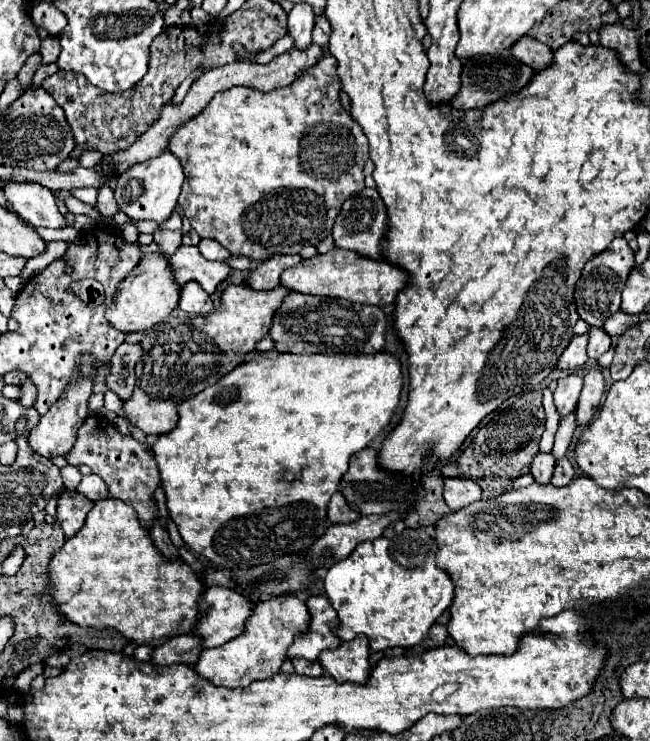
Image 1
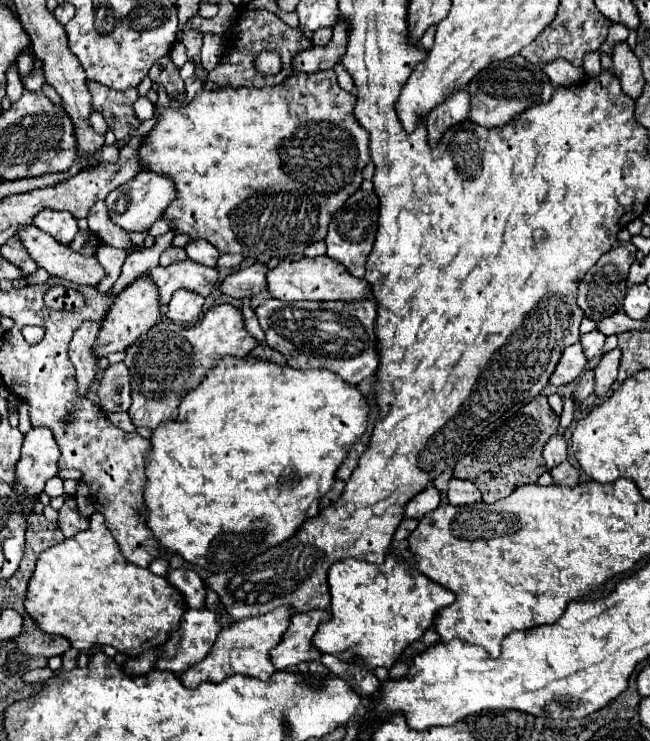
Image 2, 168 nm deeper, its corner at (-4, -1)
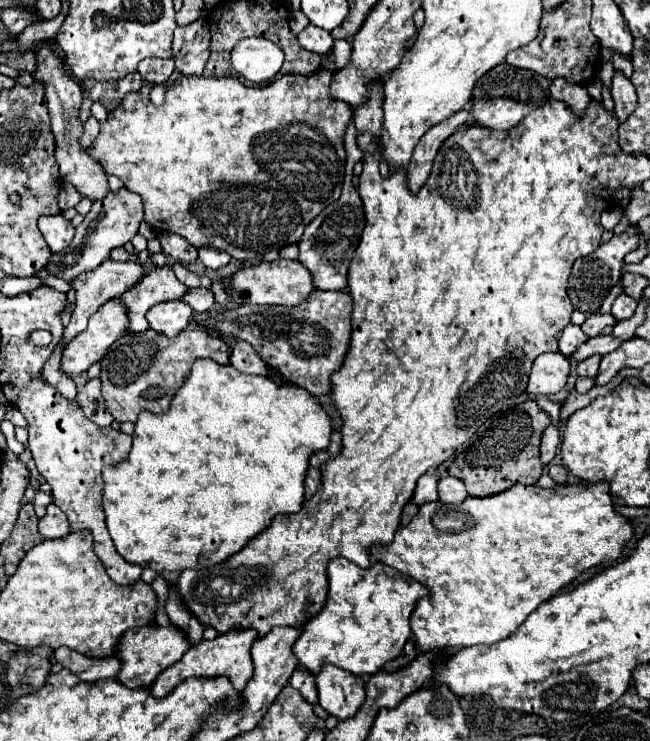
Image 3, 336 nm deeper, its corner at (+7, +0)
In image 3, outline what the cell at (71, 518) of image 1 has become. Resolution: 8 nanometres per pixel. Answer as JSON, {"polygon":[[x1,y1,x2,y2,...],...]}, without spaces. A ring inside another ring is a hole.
{"polygon":[[49,504,47,506,47,514,39,520,39,532,41,532,43,538,67,536,71,532,69,520,67,520,67,516,55,504]]}

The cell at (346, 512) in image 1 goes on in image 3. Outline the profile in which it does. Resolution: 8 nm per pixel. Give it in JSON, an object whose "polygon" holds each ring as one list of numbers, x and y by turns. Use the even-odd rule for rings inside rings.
{"polygon":[[309,468,305,478,305,498,313,498,313,494,321,488,321,472,317,468]]}

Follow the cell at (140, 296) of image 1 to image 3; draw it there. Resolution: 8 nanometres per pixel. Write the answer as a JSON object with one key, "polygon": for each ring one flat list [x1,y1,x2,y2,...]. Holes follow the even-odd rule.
{"polygon":[[113,298,105,302,91,318,85,332,75,336,63,350,61,368,67,374,87,372,91,364,99,362,109,346,125,334,129,328,129,316,121,308,121,300]]}

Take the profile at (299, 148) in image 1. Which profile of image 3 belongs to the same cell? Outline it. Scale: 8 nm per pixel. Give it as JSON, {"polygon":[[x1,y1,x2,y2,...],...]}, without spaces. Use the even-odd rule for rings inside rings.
{"polygon":[[319,68,313,76,295,76,285,74,279,80,271,82,263,88,249,88,239,78,205,78,205,76,179,76,177,88,169,86,165,102,161,106,153,106,149,98,141,98,139,94,127,94,123,102,109,114,109,120,101,126,99,136,91,144,91,154,101,162,103,170,107,174,115,174,123,180,123,184,131,190,141,194,143,198,143,210,145,210,145,222,157,230,157,232,175,232,183,238,187,238,197,248,217,248,223,252,229,252,239,262,261,258,269,250,281,250,283,246,295,244,301,240,305,226,329,204,333,204,343,186,345,178,345,132,353,118,353,108,345,104,343,100,333,100,329,96,329,84,331,84,333,72,327,68]]}

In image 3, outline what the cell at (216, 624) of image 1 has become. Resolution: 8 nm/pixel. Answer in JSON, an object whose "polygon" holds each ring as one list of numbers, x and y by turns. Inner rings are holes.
{"polygon":[[169,624,169,626,145,626,145,628,133,628,129,632,123,634,119,648,117,648,117,656,123,662,123,668,117,676,117,680,121,680,125,686,129,688,137,688,137,686,151,686,155,682,155,678,169,668,171,664,175,664,177,660,181,660,181,656,191,648,191,642,187,640,187,634,183,630,179,630,177,626]]}

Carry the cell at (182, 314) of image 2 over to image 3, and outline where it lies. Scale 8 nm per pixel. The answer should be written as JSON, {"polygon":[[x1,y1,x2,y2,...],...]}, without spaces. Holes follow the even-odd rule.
{"polygon":[[169,300,169,302,155,304,147,312,149,328,153,328,155,332,161,332,169,338,183,332,187,328,187,324,191,322,191,316,193,316,193,308,189,308,189,304,185,304,181,300]]}

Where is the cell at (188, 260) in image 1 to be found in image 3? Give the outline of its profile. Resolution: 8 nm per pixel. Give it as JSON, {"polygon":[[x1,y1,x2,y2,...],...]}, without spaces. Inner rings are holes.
{"polygon":[[153,266,151,270,147,270,145,276,135,284,135,288,129,288,121,296,121,302,129,310,129,330,145,332,149,326,145,318,147,310,159,302,183,298,187,290,189,288,177,280,169,266]]}

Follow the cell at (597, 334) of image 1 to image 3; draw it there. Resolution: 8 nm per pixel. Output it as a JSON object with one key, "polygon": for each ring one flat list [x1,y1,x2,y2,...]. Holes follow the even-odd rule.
{"polygon":[[569,324,569,326,563,330,561,338,559,338,559,352,565,354,567,358,571,358,573,352,575,352,585,340,589,340,589,338,585,336,585,332,583,332,579,326]]}

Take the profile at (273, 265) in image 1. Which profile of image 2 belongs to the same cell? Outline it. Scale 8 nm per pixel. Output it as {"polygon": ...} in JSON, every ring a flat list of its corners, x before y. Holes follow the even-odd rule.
{"polygon":[[252,263,250,267,242,267,220,283,220,291,234,299,260,295,262,291,266,291,266,281,264,281,266,271,268,269,264,263]]}

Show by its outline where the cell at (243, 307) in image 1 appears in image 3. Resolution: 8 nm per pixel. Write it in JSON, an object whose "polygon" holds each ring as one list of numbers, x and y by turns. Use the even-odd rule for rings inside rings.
{"polygon":[[191,324,175,338,165,338,151,330,137,332,137,336,127,332,101,360,103,396,109,412,119,424,137,422,137,416,143,410,153,414,167,412,175,390,181,388,197,358,213,358,219,364,229,364,229,344,197,324]]}

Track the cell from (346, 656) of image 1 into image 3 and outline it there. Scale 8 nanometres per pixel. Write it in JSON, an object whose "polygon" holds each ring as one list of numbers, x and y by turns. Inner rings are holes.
{"polygon":[[327,664,317,678,319,704,333,716,351,718,365,700,365,682,351,672]]}

